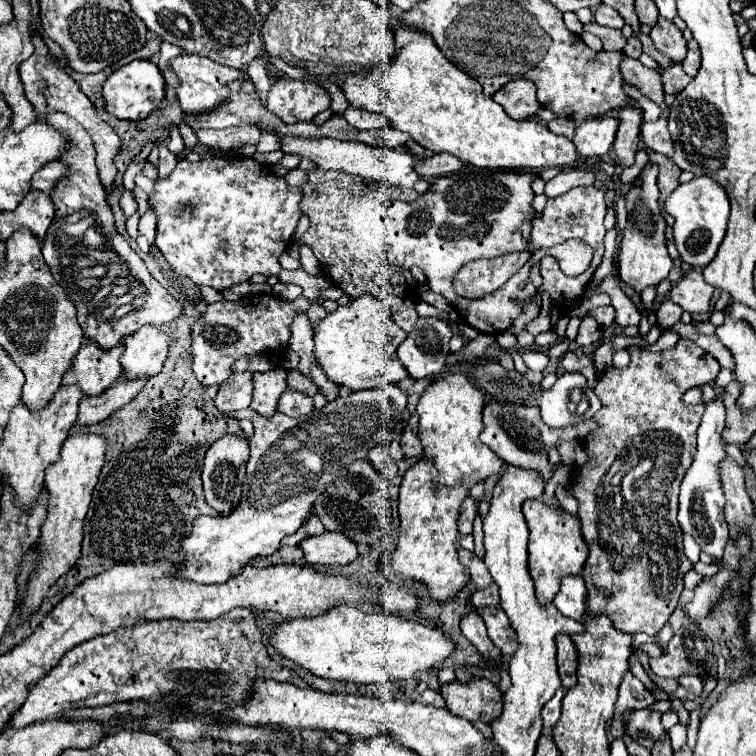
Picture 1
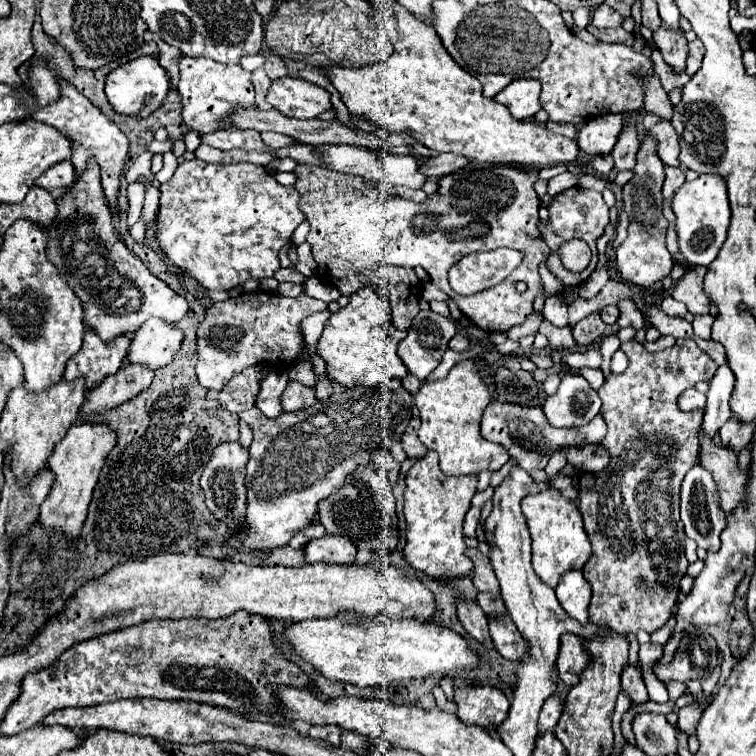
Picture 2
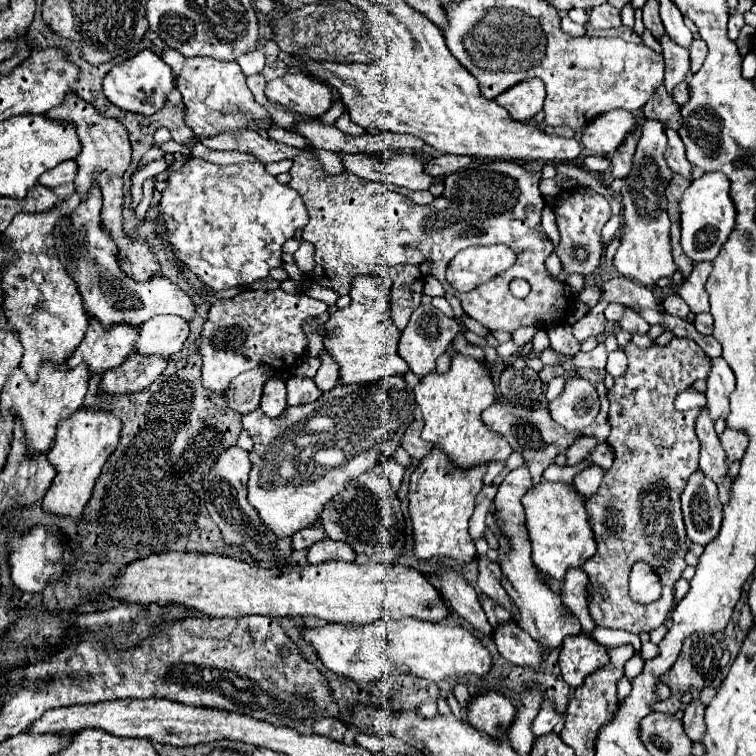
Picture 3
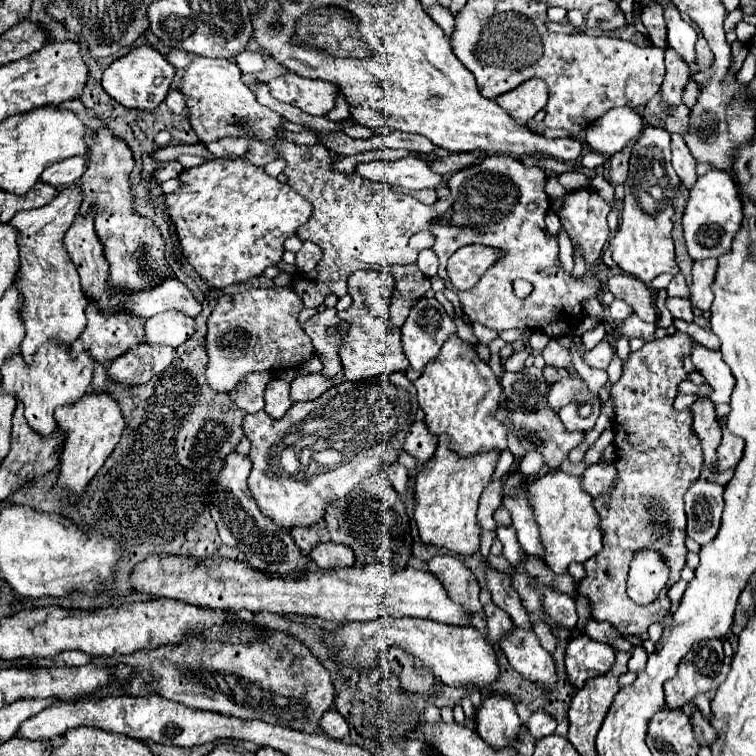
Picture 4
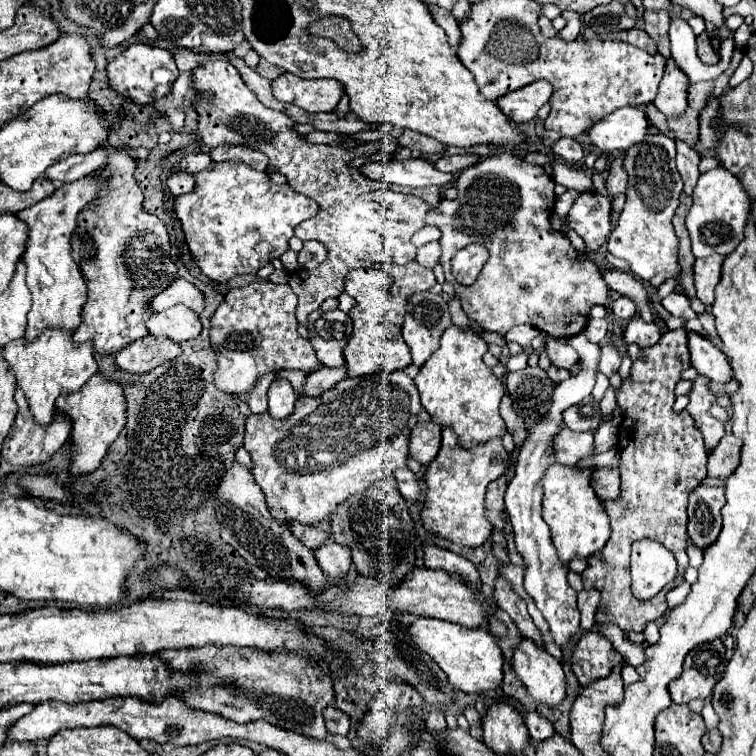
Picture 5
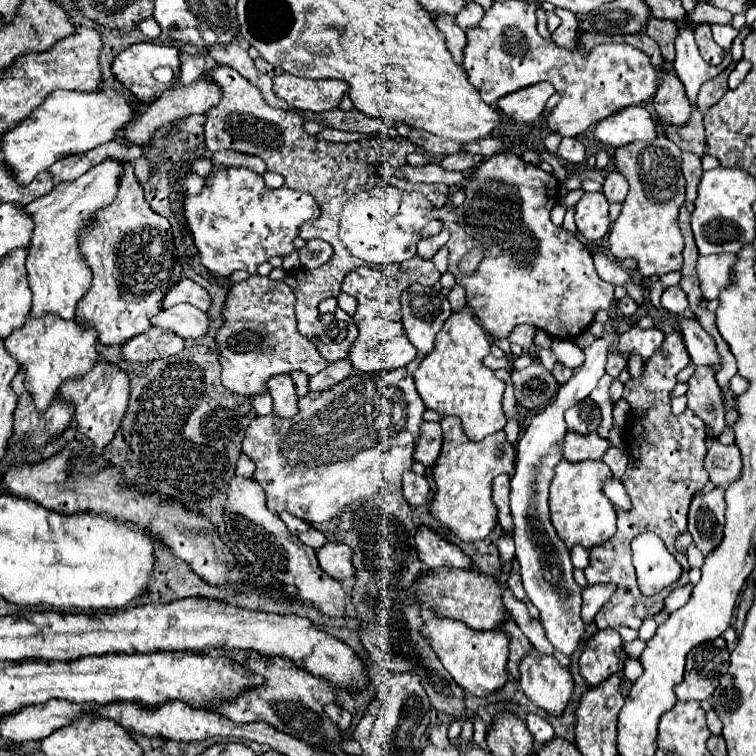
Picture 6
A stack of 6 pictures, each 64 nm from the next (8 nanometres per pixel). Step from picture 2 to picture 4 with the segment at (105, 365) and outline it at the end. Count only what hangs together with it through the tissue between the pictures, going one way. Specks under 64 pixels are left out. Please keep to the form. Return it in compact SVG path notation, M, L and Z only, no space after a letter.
M90 302L86 308L86 318L88 326L84 334L70 348L72 358L80 352L88 352L96 362L112 362L144 338L142 328L146 320L136 320L136 316L104 316L98 312L96 304Z

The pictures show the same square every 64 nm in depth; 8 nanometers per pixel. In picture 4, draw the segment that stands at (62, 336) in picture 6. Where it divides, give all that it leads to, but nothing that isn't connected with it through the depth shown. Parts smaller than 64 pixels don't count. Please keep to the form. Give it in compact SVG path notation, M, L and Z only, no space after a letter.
M48 344L48 348L40 348L32 364L24 364L22 356L14 356L12 360L8 360L8 364L4 364L2 372L4 394L10 394L24 404L26 422L40 436L54 434L56 430L54 410L58 406L72 406L74 402L78 402L88 392L94 370L94 362L88 360L86 352L80 354L76 360L72 360L70 352L60 352L60 348L50 346L52 344Z

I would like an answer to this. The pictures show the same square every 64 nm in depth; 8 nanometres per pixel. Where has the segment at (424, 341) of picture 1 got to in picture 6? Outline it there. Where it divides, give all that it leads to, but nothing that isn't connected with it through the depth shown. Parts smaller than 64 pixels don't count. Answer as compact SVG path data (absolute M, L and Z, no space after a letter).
M412 284L402 292L402 326L422 360L434 350L436 334L452 314L448 298L434 288Z

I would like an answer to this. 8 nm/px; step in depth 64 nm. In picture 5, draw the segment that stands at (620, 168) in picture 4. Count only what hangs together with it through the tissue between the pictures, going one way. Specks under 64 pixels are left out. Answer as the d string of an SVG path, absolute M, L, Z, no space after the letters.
M614 156L614 160L610 162L610 168L608 168L608 178L606 178L606 188L612 196L620 194L620 192L626 192L626 180L628 180L628 174L624 172L624 156Z

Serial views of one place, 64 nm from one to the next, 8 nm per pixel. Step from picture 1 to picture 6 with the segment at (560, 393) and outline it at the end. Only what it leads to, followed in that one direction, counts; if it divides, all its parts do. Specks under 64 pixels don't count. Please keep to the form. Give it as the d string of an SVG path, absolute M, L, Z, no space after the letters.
M590 398L568 408L564 418L566 418L568 428L572 428L574 432L580 432L580 434L594 432L600 426L600 420L602 420L598 404L594 404Z

